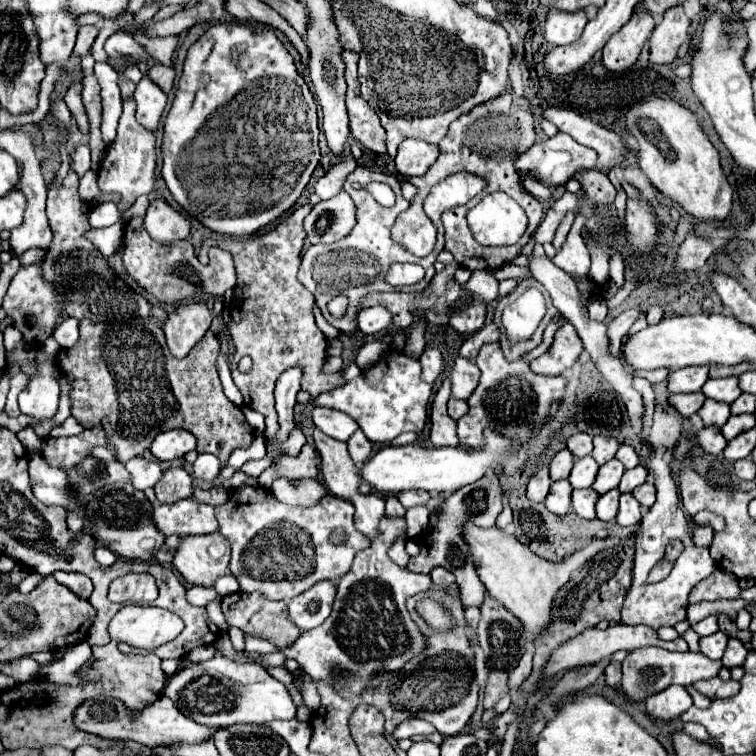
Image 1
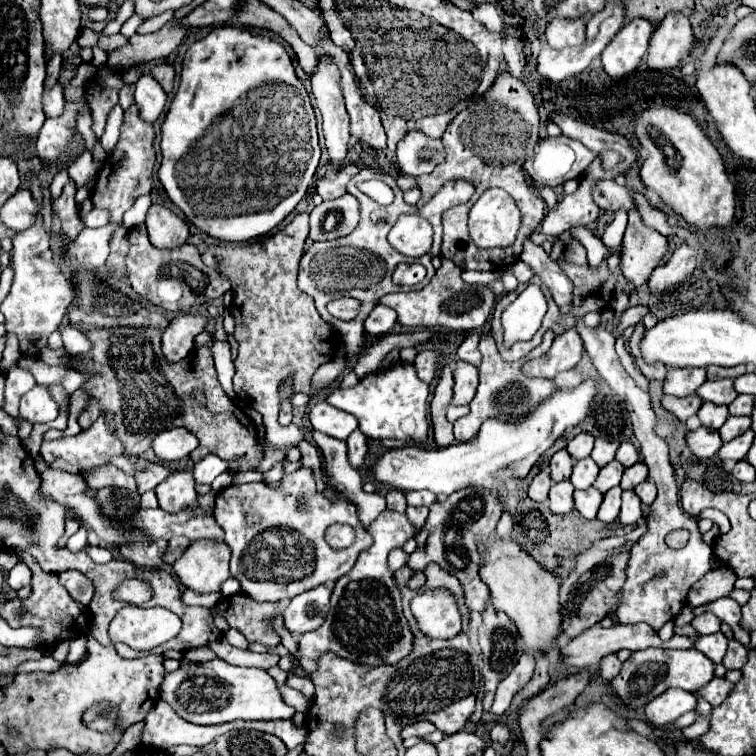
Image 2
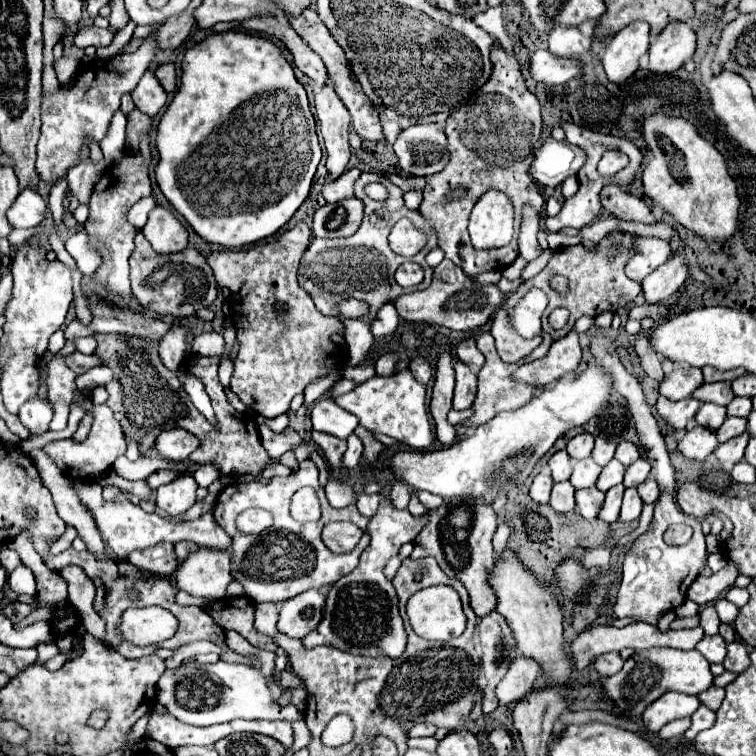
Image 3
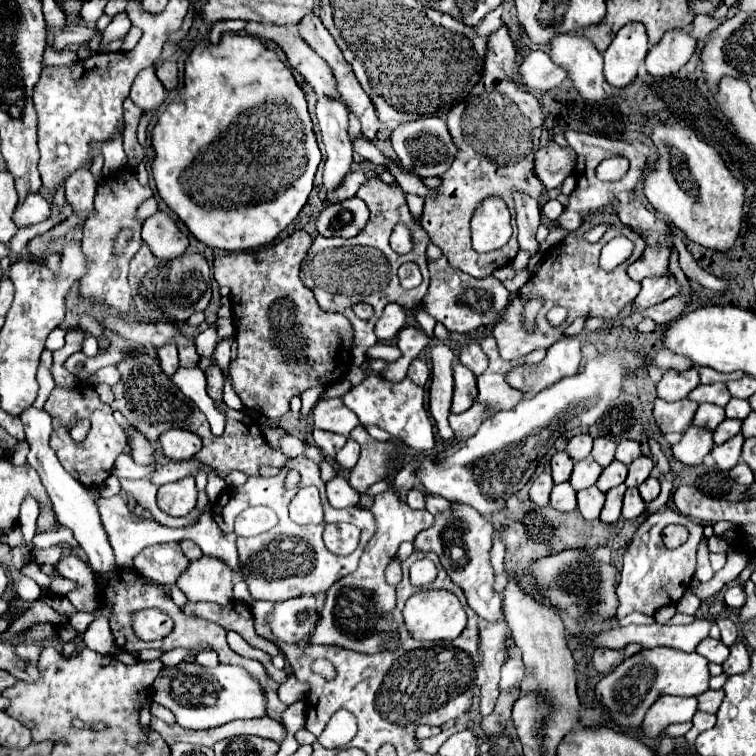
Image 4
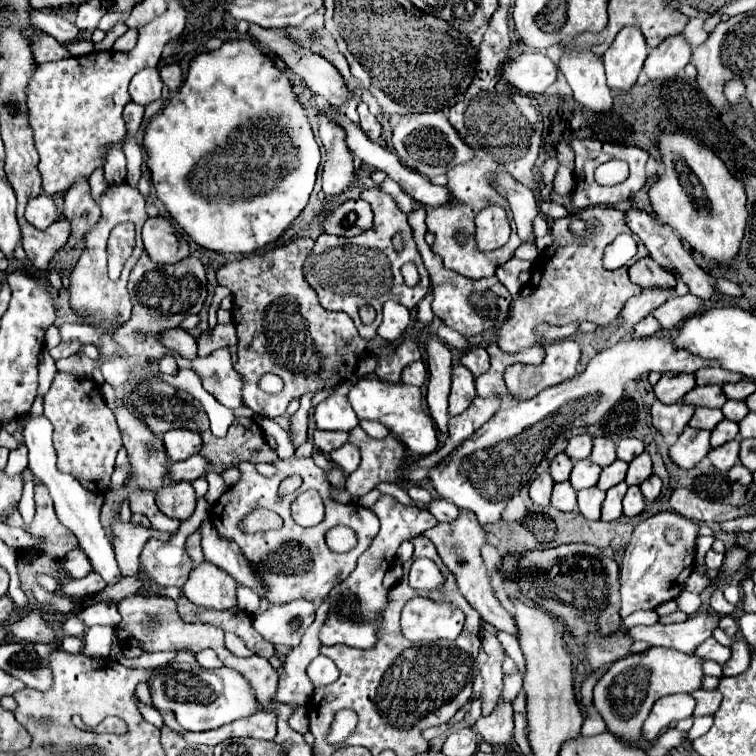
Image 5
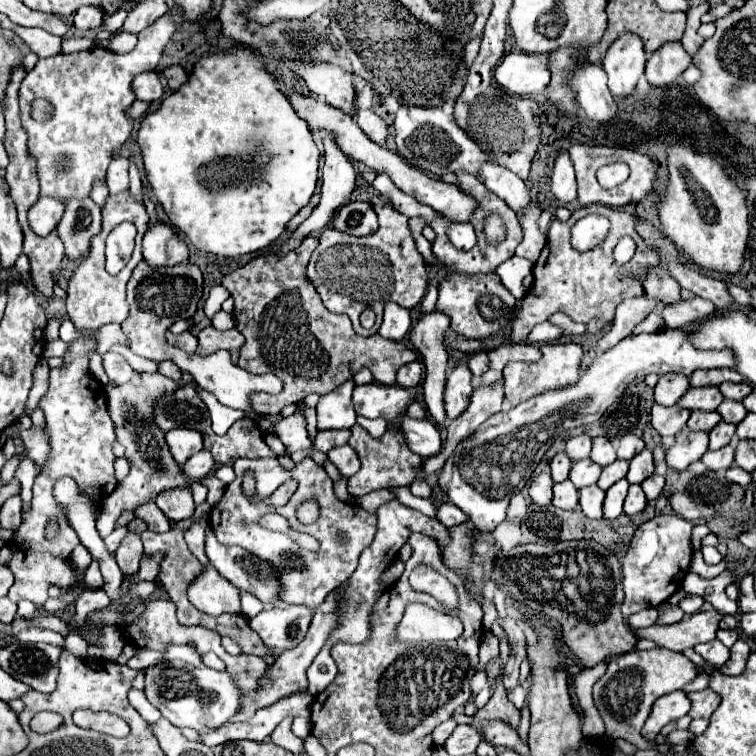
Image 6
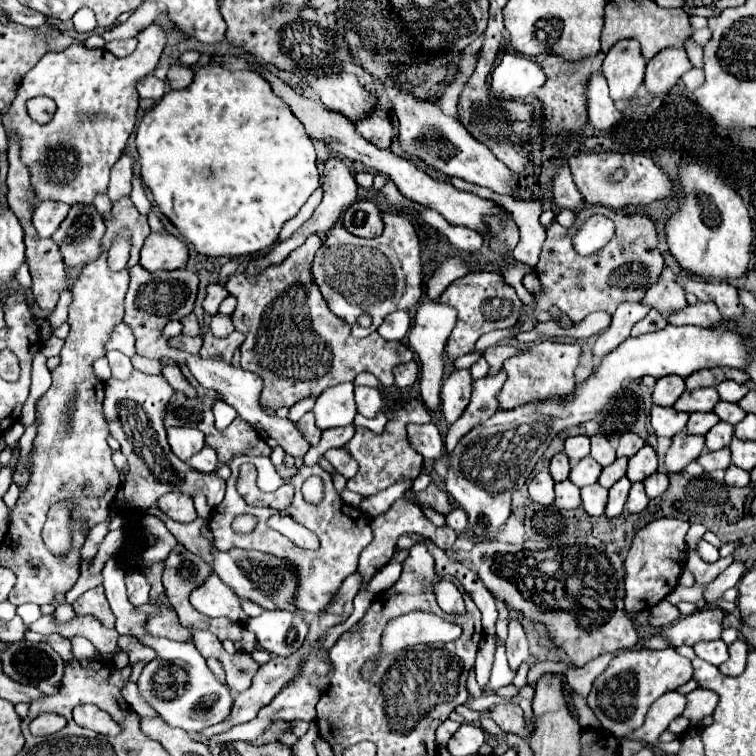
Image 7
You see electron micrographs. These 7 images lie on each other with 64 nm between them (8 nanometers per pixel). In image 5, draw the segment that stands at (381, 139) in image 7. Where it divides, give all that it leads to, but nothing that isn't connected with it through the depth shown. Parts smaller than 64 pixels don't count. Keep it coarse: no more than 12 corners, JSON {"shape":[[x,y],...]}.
{"shape":[[364,102],[358,104],[360,128],[370,140],[378,140],[382,126]]}

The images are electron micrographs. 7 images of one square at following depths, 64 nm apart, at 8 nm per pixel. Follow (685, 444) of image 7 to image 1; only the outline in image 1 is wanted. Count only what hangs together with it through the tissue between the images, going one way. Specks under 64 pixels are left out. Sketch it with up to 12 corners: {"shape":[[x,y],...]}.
{"shape":[[702,428],[694,442],[706,454],[720,454],[726,440],[720,428]]}

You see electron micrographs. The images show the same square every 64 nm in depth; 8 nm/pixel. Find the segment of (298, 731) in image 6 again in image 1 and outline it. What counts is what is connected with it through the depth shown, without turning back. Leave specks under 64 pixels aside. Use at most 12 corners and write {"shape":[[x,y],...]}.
{"shape":[[220,654],[164,686],[206,726],[290,720],[296,706],[260,664]]}

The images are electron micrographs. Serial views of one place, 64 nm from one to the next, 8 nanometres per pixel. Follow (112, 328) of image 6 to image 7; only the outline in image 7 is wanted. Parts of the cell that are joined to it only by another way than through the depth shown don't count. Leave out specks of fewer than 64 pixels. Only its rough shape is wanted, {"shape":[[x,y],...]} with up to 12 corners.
{"shape":[[118,324],[105,351],[120,350],[134,356],[132,330],[128,324]]}

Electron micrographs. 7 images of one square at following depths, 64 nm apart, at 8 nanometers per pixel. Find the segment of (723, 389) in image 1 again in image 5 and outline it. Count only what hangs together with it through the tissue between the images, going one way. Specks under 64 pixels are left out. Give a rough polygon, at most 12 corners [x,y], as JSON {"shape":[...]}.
{"shape":[[696,386],[684,402],[720,408],[726,402],[722,386]]}

